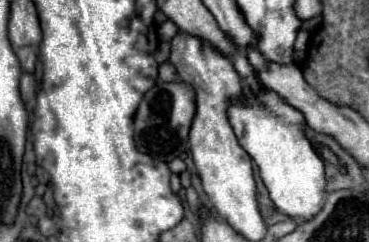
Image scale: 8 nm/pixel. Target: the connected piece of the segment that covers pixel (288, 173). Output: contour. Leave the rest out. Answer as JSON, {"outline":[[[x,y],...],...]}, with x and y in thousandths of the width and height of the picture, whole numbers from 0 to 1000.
{"outline":[[[707,347],[702,372],[680,372],[675,355],[664,355],[648,405],[626,405],[615,488],[648,595],[702,686],[702,727],[751,876],[805,917],[832,917],[859,893],[886,802],[881,661],[870,653],[848,587],[827,562],[821,471],[778,430],[751,380]]]}

